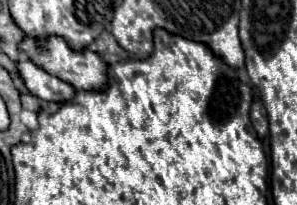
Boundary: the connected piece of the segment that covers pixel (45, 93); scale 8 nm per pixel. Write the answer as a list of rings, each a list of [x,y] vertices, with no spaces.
[[[31,60],[17,62],[17,70],[19,70],[19,76],[21,76],[23,84],[27,86],[27,90],[45,102],[67,102],[75,94],[73,86],[69,86],[67,82],[37,68]]]

